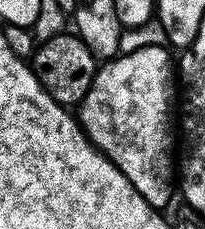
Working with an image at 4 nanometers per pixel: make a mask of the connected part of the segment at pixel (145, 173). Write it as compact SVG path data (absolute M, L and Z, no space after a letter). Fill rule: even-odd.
M149 44L107 59L106 65L95 71L88 94L76 108L76 119L91 144L109 160L116 156L114 165L120 171L128 170L126 177L132 178L132 186L159 210L176 196L176 190L166 190L160 182L162 154L167 146L164 130L172 130L172 126L164 126L164 108L172 108L166 96L176 96L176 64L170 61L169 51L162 44ZM136 142L138 158L130 158L130 154L136 154Z

